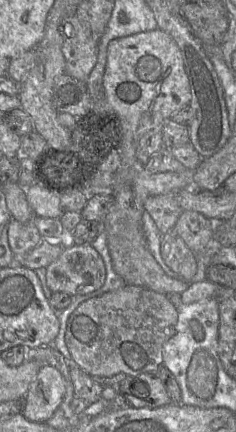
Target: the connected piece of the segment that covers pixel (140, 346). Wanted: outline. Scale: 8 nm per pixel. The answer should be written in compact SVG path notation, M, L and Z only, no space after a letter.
M127 284L79 304L68 319L65 342L72 359L92 378L107 378L120 373L138 376L158 371L163 366L163 347L176 333L178 316L178 310L168 296L145 287Z

